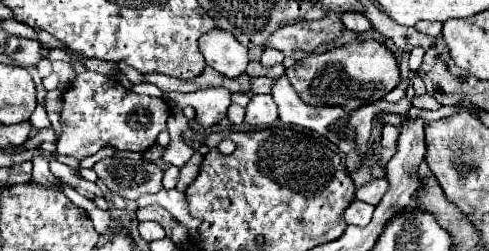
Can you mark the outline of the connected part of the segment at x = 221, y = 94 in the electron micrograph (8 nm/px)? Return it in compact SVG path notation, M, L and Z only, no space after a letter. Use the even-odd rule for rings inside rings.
M204 88L192 94L162 94L162 96L176 110L192 106L196 110L196 120L202 126L218 124L226 116L230 106L230 92L224 88Z

